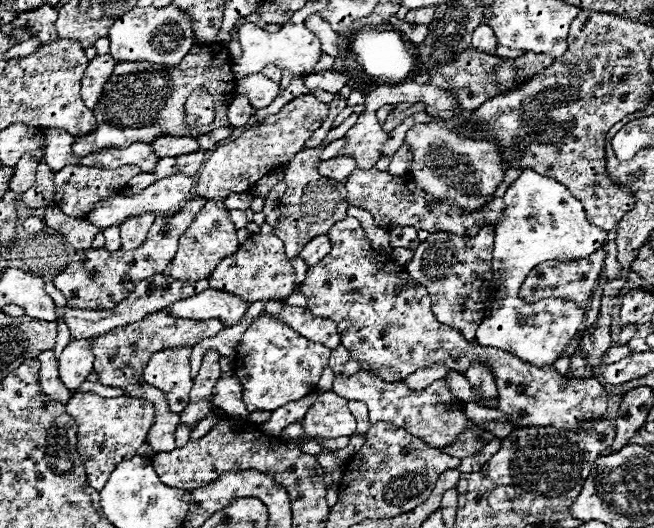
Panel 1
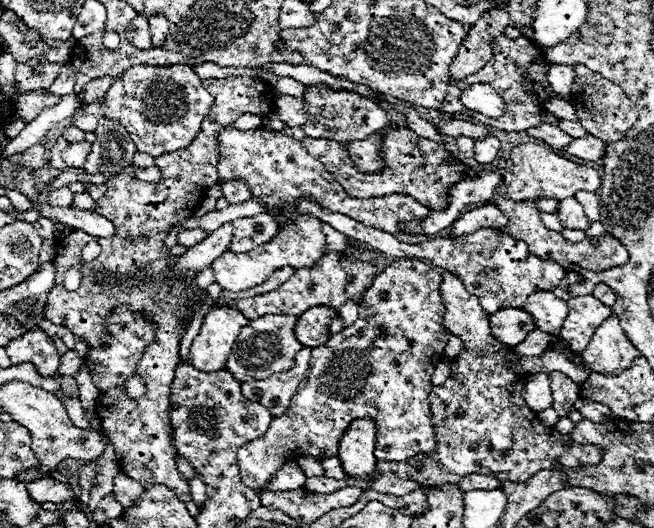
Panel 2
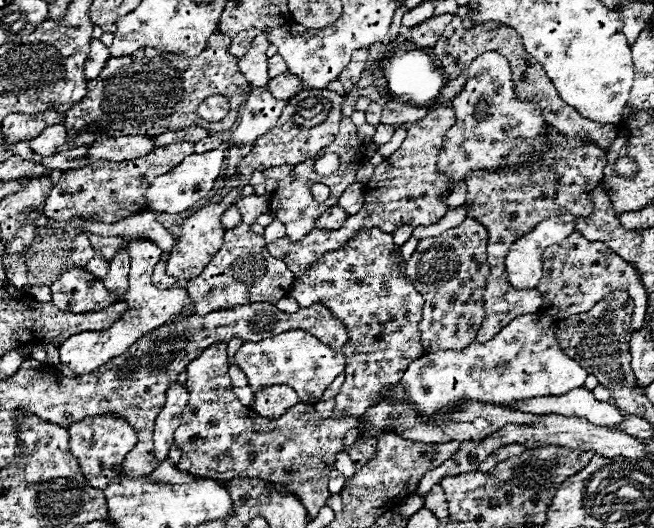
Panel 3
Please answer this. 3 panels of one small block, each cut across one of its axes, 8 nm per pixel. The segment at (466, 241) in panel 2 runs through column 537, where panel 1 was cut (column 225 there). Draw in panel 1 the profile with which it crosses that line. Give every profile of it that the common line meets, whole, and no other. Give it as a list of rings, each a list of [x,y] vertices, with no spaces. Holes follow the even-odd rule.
[[[252,234],[244,244],[238,246],[236,254],[226,256],[212,276],[208,278],[210,288],[218,288],[222,292],[230,292],[234,296],[244,298],[248,304],[254,304],[258,300],[270,298],[270,300],[286,300],[292,292],[296,292],[296,276],[294,268],[290,266],[284,244],[274,234]]]

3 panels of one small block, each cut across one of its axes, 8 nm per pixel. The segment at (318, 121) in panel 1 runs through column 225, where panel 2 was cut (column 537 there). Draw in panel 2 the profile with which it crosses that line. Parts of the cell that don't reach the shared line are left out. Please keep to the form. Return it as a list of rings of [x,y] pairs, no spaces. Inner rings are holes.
[[[520,144],[510,152],[504,168],[504,180],[518,180],[518,186],[506,186],[510,200],[536,200],[536,198],[554,198],[564,200],[574,196],[578,190],[596,192],[602,184],[602,178],[594,168],[574,164],[552,150],[538,144]]]

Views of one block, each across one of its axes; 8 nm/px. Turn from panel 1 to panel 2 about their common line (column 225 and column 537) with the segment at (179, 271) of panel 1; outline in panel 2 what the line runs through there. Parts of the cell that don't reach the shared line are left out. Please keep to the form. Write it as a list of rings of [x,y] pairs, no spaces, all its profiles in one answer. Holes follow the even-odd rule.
[[[498,196],[494,200],[494,206],[508,218],[508,224],[504,228],[500,228],[500,232],[508,234],[514,240],[526,242],[528,252],[532,256],[538,256],[542,260],[554,260],[554,262],[562,264],[562,268],[566,272],[578,272],[578,270],[604,272],[604,270],[610,270],[610,268],[616,268],[616,266],[624,266],[628,262],[628,250],[616,238],[598,238],[598,240],[594,238],[594,240],[584,240],[584,242],[570,242],[562,234],[548,230],[542,224],[540,210],[538,210],[538,206],[536,206],[534,200],[514,202],[510,198]]]

